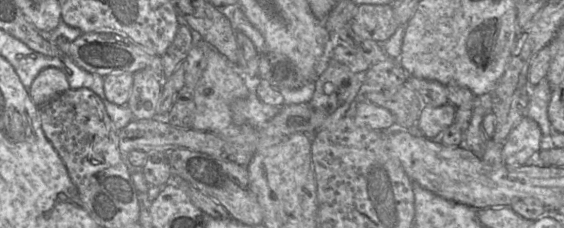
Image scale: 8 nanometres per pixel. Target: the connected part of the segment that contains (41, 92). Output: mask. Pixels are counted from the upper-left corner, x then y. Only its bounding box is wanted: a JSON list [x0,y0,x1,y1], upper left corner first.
[28,67,70,106]

